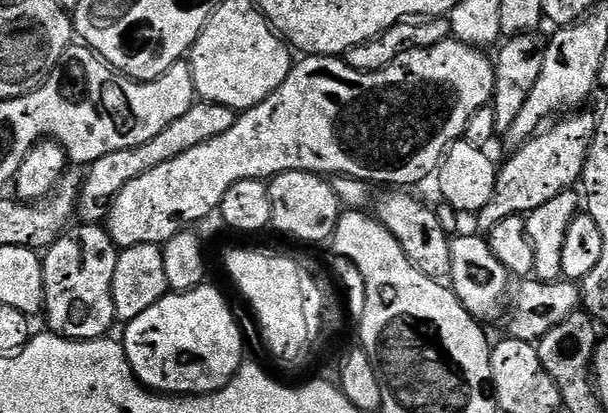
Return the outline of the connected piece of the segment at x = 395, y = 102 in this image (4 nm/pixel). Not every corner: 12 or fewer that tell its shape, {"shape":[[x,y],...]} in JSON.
{"shape":[[450,36],[328,54],[107,207],[170,242],[239,180],[432,179],[495,72]]}

